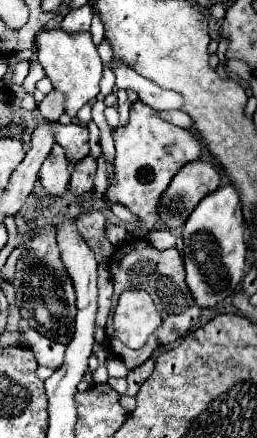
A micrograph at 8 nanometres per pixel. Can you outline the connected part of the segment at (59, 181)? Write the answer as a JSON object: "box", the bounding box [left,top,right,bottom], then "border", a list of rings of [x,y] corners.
{"box":[40,143,70,197],"border":[[[54,143],[52,153],[46,157],[40,169],[40,181],[44,189],[52,197],[62,197],[70,183],[70,165],[66,165],[66,157],[62,155],[62,147]]]}

